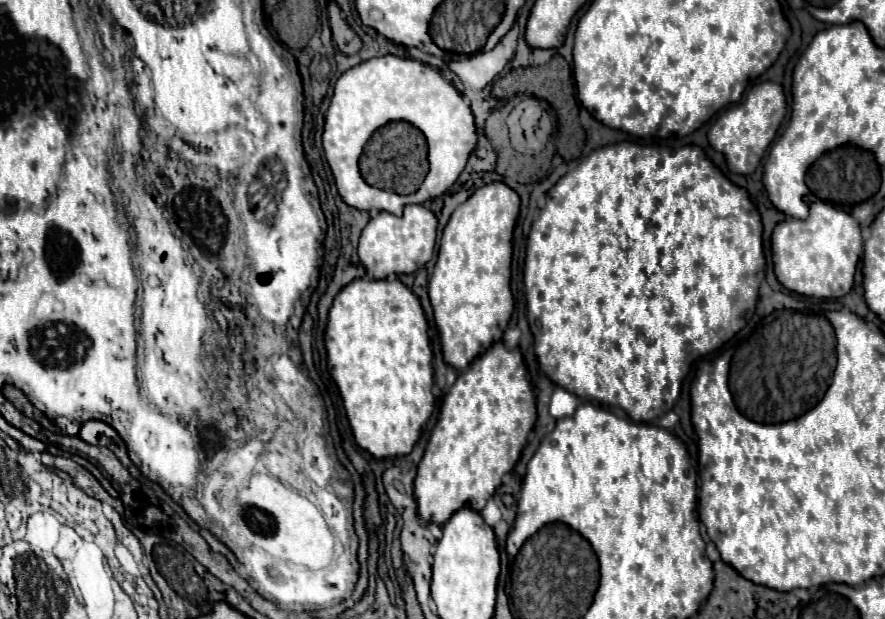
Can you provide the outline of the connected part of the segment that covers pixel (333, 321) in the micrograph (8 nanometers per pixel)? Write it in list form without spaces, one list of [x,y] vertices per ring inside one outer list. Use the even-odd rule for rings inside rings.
[[[354,279],[336,295],[330,307],[324,341],[328,353],[328,367],[332,371],[332,379],[338,385],[358,447],[368,451],[374,459],[408,455],[420,437],[422,425],[428,421],[434,409],[434,373],[430,367],[432,349],[428,339],[428,323],[418,297],[398,279]]]

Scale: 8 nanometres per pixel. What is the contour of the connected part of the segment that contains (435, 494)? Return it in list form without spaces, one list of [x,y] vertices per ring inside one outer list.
[[[494,343],[482,357],[478,357],[464,375],[458,375],[456,383],[444,397],[438,423],[432,429],[430,441],[416,469],[416,503],[418,515],[424,525],[444,525],[456,511],[470,507],[472,511],[482,511],[486,501],[494,497],[502,483],[502,477],[514,470],[522,448],[527,444],[528,435],[536,421],[536,399],[532,385],[526,379],[526,367],[518,349],[508,351],[502,343]]]

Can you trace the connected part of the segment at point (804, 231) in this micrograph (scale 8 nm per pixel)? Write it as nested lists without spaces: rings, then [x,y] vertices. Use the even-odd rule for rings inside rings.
[[[816,201],[806,221],[786,219],[778,223],[770,241],[774,275],[788,291],[804,297],[836,299],[852,289],[858,255],[862,253],[862,235],[854,217],[842,209]]]

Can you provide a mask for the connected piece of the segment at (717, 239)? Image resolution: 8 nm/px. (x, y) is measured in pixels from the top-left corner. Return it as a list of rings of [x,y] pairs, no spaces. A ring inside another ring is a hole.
[[[628,141],[600,147],[584,159],[568,164],[564,177],[548,191],[546,205],[538,219],[534,219],[528,235],[524,293],[528,299],[528,323],[536,341],[534,353],[538,365],[554,385],[576,397],[620,407],[636,423],[652,423],[675,405],[681,393],[681,381],[692,361],[720,349],[754,315],[760,275],[764,279],[764,265],[762,221],[756,207],[750,203],[746,191],[730,183],[720,171],[716,185],[716,167],[706,159],[702,149],[682,147],[670,153],[660,147],[642,147]]]

